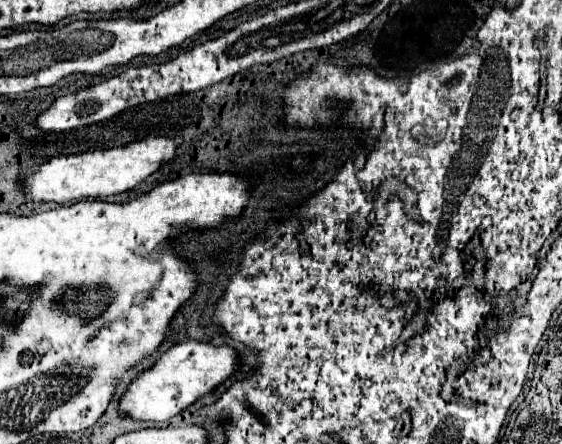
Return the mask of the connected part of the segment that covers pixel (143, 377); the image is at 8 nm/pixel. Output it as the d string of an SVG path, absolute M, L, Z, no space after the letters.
M184 341L170 347L152 369L146 369L132 381L126 395L120 399L120 411L140 421L168 421L212 393L218 385L230 379L240 367L240 357L230 345L212 345L202 341Z

